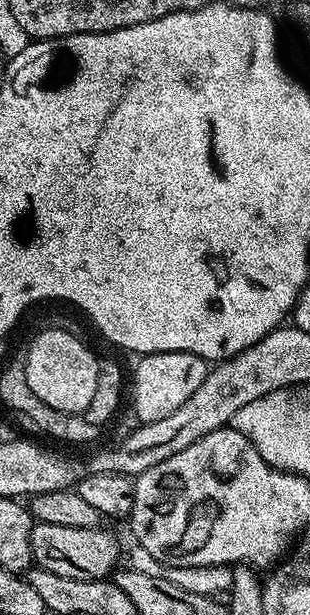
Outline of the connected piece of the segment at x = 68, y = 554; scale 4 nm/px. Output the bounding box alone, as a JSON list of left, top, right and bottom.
[30,521,119,581]

